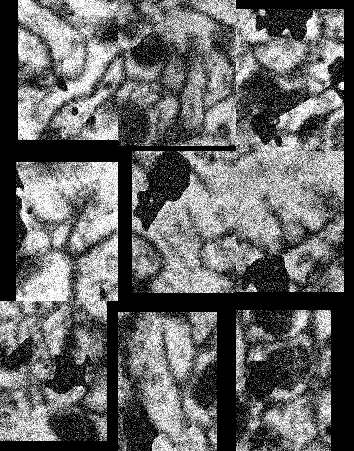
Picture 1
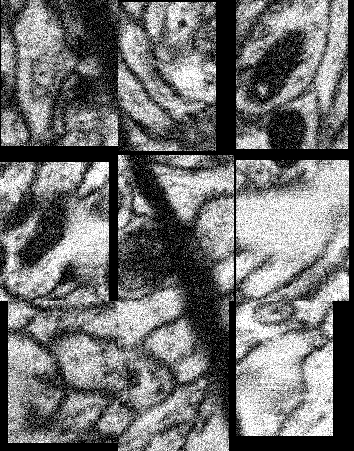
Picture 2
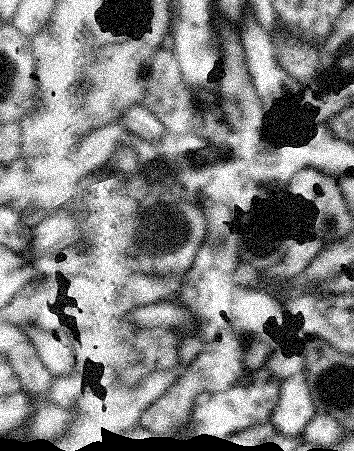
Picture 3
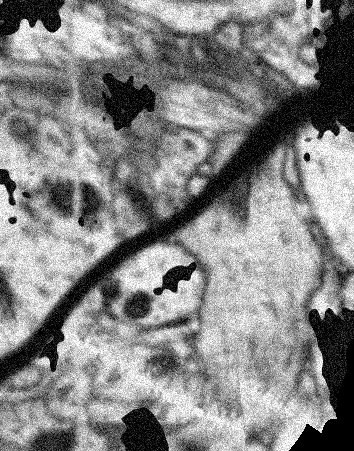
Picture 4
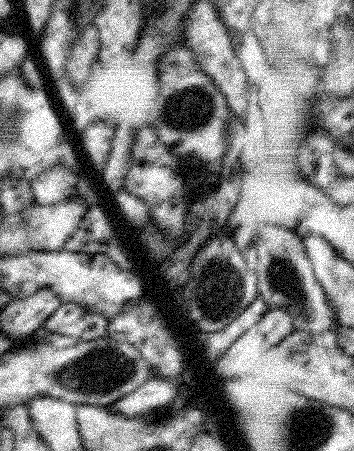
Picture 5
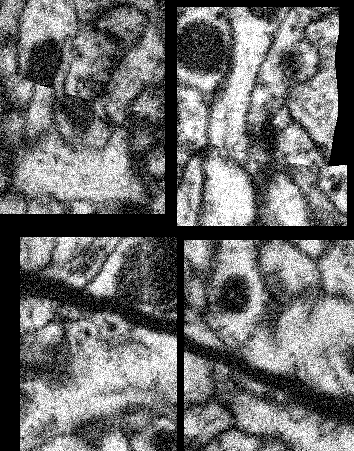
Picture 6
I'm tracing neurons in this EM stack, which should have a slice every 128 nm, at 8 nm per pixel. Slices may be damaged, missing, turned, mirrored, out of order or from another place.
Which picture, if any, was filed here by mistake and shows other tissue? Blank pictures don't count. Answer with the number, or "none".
4

